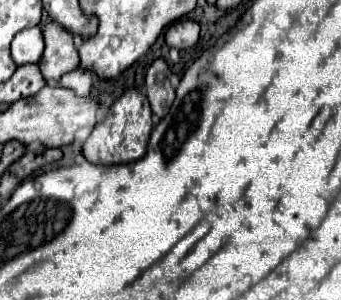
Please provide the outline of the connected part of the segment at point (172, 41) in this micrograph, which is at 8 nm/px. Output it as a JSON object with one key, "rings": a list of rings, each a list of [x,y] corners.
{"rings":[[[180,19],[178,23],[172,23],[168,27],[168,31],[166,31],[166,43],[168,43],[168,47],[188,49],[188,47],[196,45],[198,33],[200,33],[200,25],[196,21]]]}

